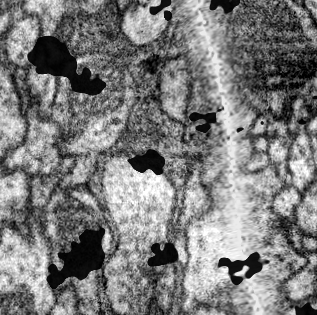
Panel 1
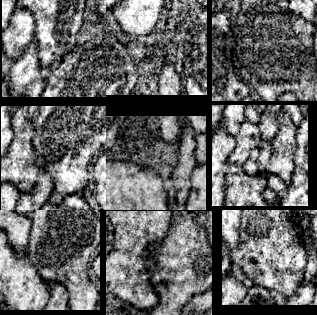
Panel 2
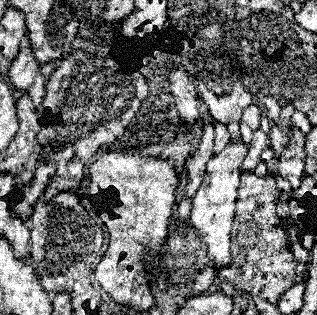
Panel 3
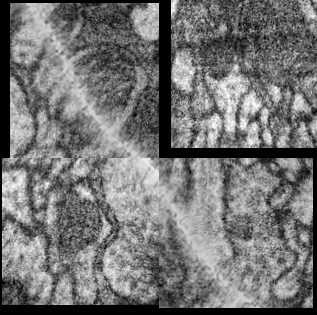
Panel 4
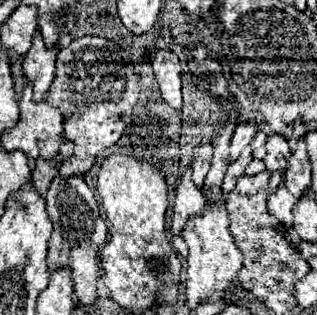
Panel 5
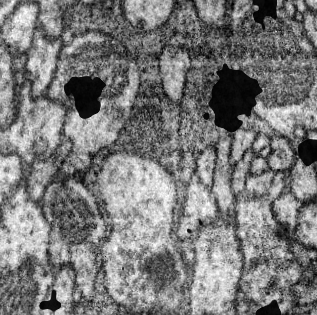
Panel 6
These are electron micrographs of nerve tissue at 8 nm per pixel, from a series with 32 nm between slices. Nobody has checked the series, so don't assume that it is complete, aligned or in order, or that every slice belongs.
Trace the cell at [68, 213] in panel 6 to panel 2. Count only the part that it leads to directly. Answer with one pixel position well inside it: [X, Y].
[66, 233]

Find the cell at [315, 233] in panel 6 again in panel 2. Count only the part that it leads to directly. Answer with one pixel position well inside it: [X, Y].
[299, 201]

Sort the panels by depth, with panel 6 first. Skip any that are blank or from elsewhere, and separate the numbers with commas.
6, 5, 1, 4, 3, 2

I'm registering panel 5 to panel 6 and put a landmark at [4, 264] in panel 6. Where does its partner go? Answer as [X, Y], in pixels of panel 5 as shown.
[2, 258]

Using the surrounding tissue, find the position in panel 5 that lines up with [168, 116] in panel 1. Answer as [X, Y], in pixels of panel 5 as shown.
[169, 108]

